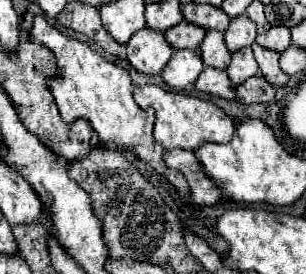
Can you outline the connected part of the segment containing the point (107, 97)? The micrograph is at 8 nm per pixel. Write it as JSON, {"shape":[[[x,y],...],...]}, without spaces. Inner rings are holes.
{"shape":[[[35,17],[33,19],[31,39],[37,41],[37,43],[43,43],[55,55],[59,75],[49,77],[47,83],[49,83],[49,91],[55,97],[55,103],[59,107],[61,117],[69,123],[75,121],[77,117],[89,119],[91,127],[97,131],[101,141],[119,143],[125,151],[131,151],[131,153],[139,155],[157,173],[165,175],[179,189],[179,193],[185,197],[185,201],[189,201],[187,181],[183,179],[183,175],[179,171],[169,169],[163,163],[163,149],[153,141],[155,110],[149,108],[145,111],[135,103],[135,99],[131,95],[133,83],[131,83],[129,73],[123,67],[107,61],[101,53],[93,51],[87,43],[83,43],[83,41],[71,37],[71,35],[61,33],[53,25],[49,25],[45,21],[45,17]]]}

